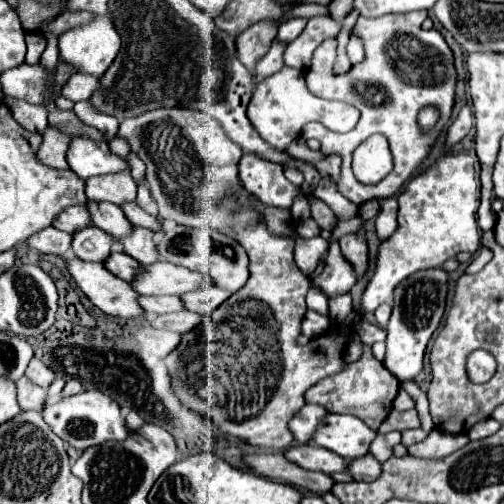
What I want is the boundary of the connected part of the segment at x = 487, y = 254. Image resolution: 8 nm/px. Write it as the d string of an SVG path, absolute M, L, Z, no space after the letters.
M481 246L481 250L475 254L475 258L473 258L473 262L469 264L469 268L467 268L467 272L469 274L475 274L475 272L479 272L487 262L491 260L491 250L487 250L487 248L483 248Z

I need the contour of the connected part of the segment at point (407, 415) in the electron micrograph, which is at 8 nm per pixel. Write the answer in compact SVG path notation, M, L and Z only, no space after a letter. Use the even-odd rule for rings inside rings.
M391 410L391 414L385 418L385 422L383 422L383 424L381 424L381 428L379 428L379 432L381 432L381 434L391 432L391 428L393 428L393 430L403 432L403 430L413 428L415 424L419 424L419 426L421 426L421 420L419 420L419 416L415 416L415 410L407 410L407 412ZM387 424L389 424L389 426L387 426Z

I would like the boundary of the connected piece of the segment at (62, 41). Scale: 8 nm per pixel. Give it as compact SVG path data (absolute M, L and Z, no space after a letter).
M97 16L95 22L59 38L59 60L81 74L101 76L117 52L119 34L115 34L115 26L107 22L107 16Z

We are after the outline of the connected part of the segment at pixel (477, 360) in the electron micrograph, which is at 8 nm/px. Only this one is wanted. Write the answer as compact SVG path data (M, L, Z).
M477 350L467 358L467 374L471 382L487 382L495 374L495 358L489 352Z

